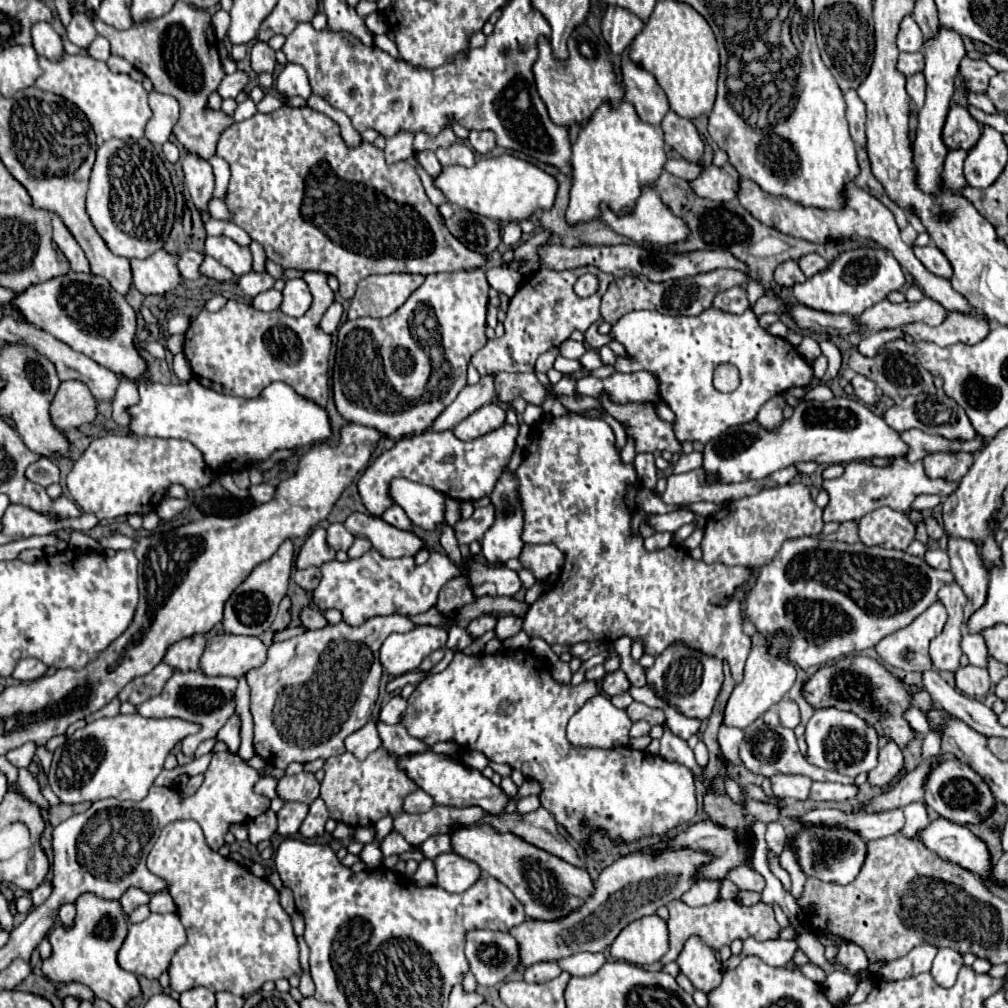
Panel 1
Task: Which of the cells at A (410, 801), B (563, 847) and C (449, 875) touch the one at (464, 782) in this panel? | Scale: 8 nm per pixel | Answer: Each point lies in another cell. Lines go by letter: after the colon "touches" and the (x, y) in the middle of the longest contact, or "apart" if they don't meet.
A: touches (427, 793)
B: touches (493, 814)
C: apart

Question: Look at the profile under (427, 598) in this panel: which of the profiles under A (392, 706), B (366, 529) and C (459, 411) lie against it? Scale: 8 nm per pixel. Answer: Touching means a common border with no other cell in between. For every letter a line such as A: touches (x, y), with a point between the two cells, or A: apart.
A: apart
B: touches (390, 557)
C: apart

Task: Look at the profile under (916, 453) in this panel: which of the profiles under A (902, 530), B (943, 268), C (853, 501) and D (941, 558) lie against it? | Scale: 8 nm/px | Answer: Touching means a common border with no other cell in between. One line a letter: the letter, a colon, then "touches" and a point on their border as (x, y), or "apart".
A: apart
B: apart
C: touches (912, 461)
D: apart

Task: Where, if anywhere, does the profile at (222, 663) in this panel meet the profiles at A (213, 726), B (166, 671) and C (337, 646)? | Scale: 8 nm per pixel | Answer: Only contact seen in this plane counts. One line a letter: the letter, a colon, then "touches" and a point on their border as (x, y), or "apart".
A: touches (217, 675)
B: apart
C: touches (260, 665)

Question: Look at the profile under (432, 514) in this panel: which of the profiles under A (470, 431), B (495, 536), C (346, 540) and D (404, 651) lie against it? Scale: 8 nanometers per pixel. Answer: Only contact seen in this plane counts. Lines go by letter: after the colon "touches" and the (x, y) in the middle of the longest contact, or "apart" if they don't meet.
A: apart
B: apart
C: apart
D: apart

